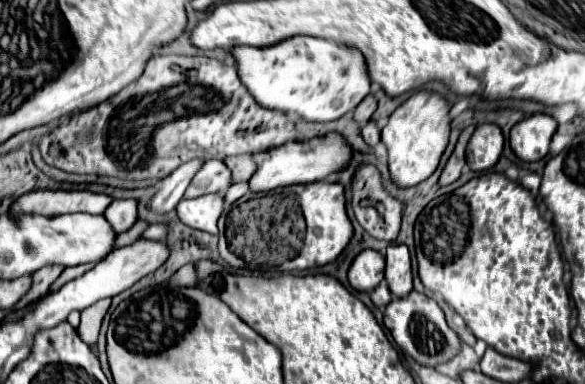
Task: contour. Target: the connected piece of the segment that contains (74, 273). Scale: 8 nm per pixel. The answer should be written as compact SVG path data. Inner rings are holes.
M88 263L88 265L80 265L80 267L66 267L66 269L62 271L62 275L52 283L52 291L58 291L64 283L68 283L68 281L84 275L84 273L90 271L94 265L96 265L96 263Z

